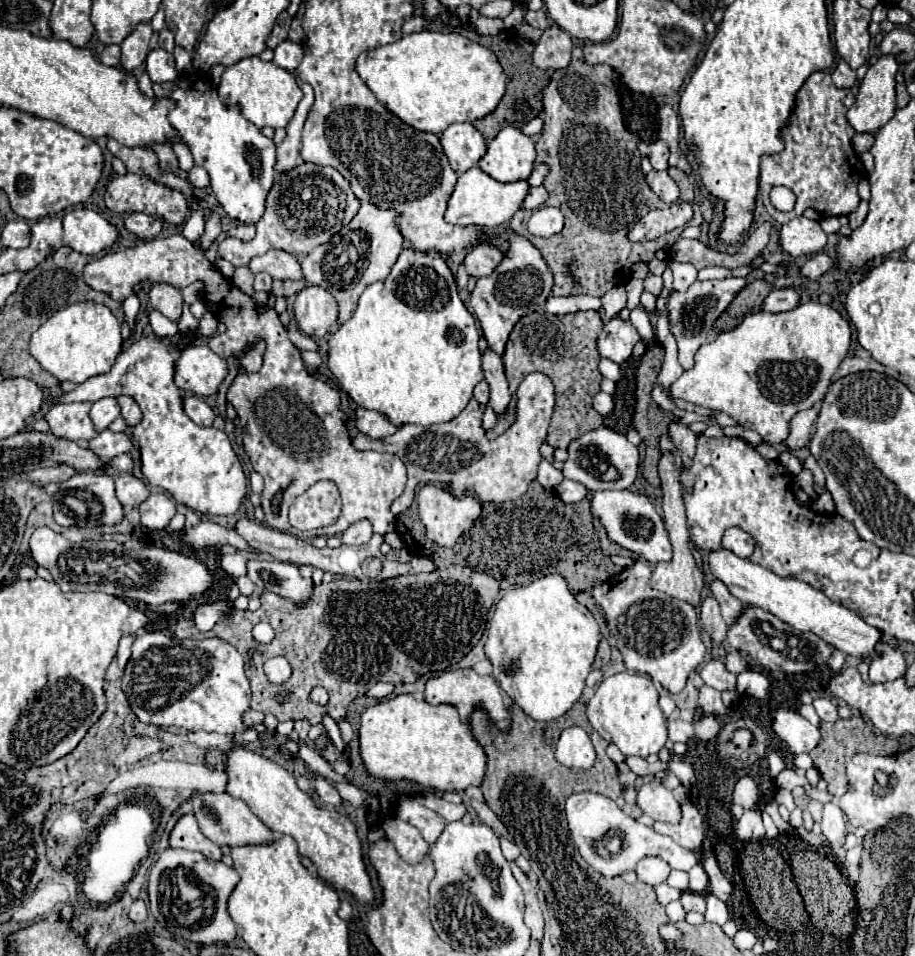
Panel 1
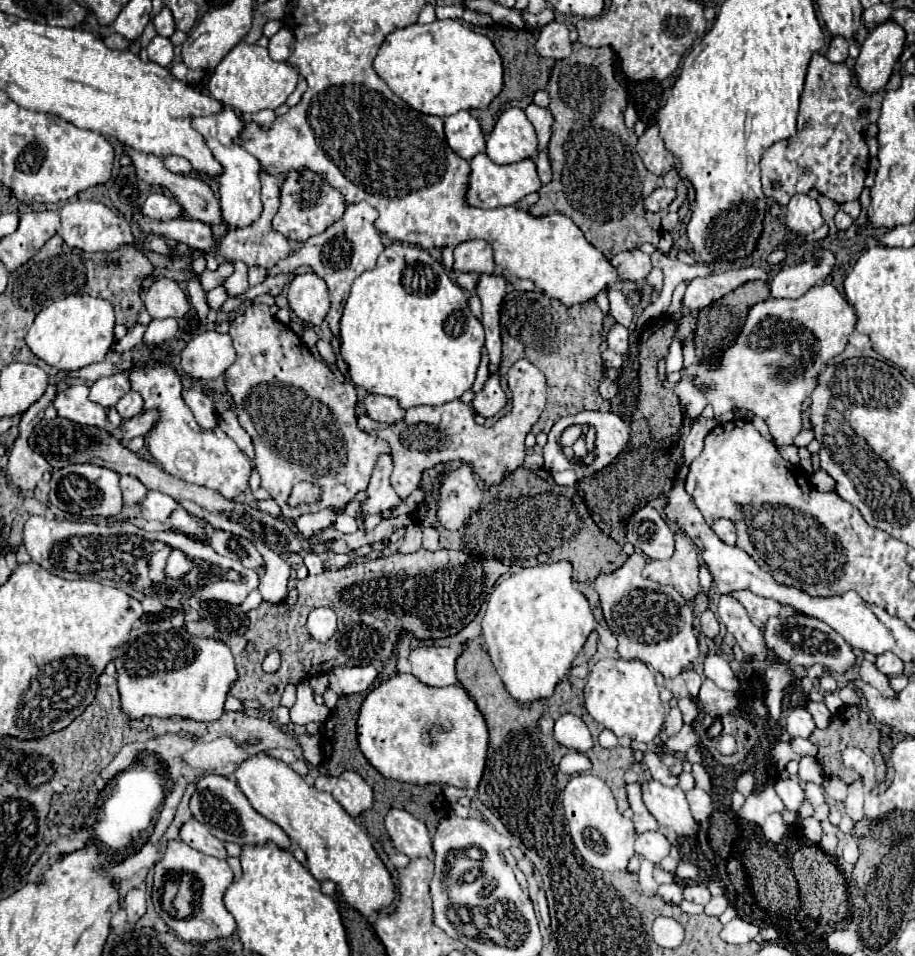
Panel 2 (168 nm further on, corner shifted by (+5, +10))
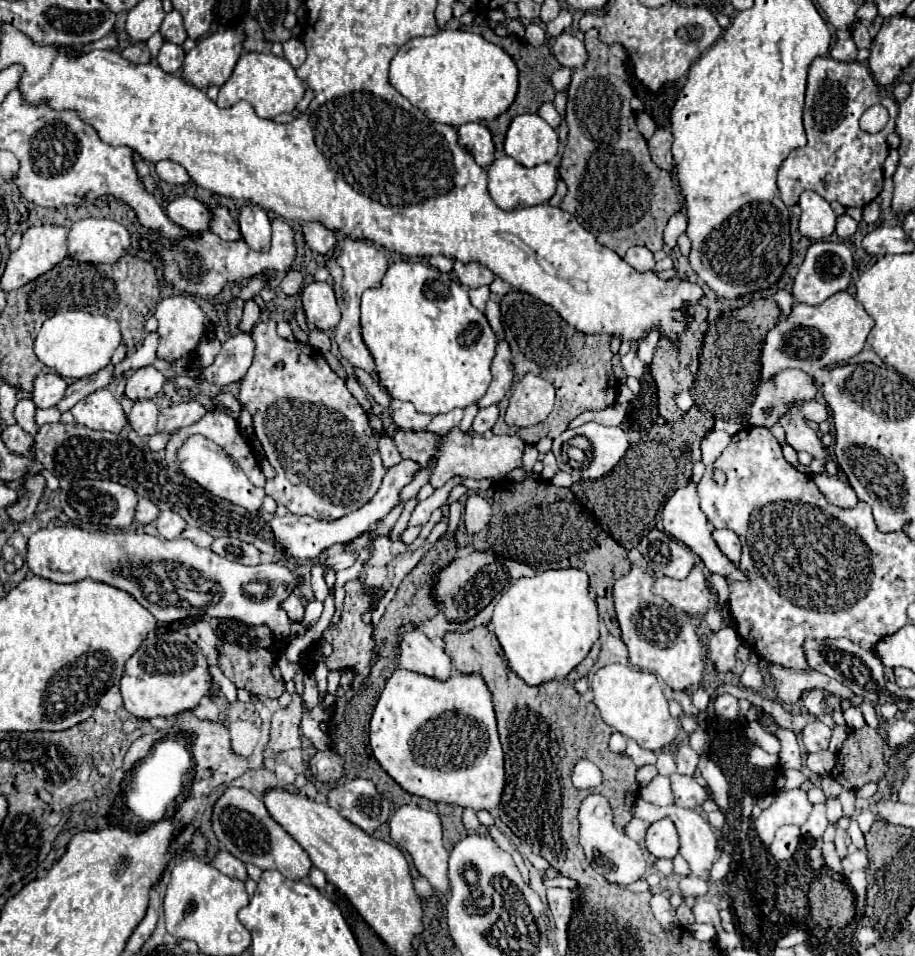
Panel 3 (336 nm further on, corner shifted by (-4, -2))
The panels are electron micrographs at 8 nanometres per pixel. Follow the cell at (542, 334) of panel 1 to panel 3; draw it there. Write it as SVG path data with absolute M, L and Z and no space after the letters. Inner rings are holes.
M510 291L500 301L502 309L502 327L506 341L512 349L514 361L515 382L522 379L526 373L540 375L556 387L556 403L552 413L544 423L538 425L538 433L516 431L506 425L504 417L508 399L504 398L499 404L500 419L492 427L494 435L520 435L526 443L536 445L540 439L558 437L564 429L568 429L570 421L576 419L584 411L600 411L614 405L618 395L618 381L612 375L612 351L610 351L610 335L586 335L574 327L570 327L550 305L534 299L522 291Z

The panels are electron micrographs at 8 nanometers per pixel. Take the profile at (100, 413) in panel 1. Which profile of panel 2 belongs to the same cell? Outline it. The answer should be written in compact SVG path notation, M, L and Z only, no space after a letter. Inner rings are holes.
M117 373L117 375L95 381L95 385L91 387L91 401L99 403L103 407L113 407L127 391L131 391L129 375Z

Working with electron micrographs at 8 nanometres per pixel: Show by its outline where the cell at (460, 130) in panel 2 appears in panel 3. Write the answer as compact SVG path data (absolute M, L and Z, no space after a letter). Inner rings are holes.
M464 123L458 127L458 143L470 151L474 161L488 169L494 161L494 143L490 131L480 123Z

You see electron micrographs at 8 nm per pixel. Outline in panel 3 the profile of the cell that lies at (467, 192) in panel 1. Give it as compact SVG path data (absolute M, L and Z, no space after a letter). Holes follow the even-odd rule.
M500 157L492 163L492 167L488 167L488 191L492 201L504 211L548 203L556 191L556 167L552 163L544 163L526 169L510 157Z

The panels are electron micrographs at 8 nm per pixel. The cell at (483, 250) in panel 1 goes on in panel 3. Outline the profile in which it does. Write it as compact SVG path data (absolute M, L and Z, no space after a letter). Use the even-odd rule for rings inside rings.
M456 261L454 263L454 273L460 279L460 283L468 289L472 287L480 287L480 285L492 285L492 281L496 279L496 275L492 271L488 271L488 267L472 261L472 263L462 263Z

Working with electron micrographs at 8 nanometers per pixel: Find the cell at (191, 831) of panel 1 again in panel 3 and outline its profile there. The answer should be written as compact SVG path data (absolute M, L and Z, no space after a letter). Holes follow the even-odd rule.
M224 847L218 849L218 853L216 853L212 865L214 865L218 871L222 871L224 875L228 875L228 877L242 879L242 881L246 881L246 877L248 877L244 863L242 863L240 859L236 859L234 855L230 855Z

